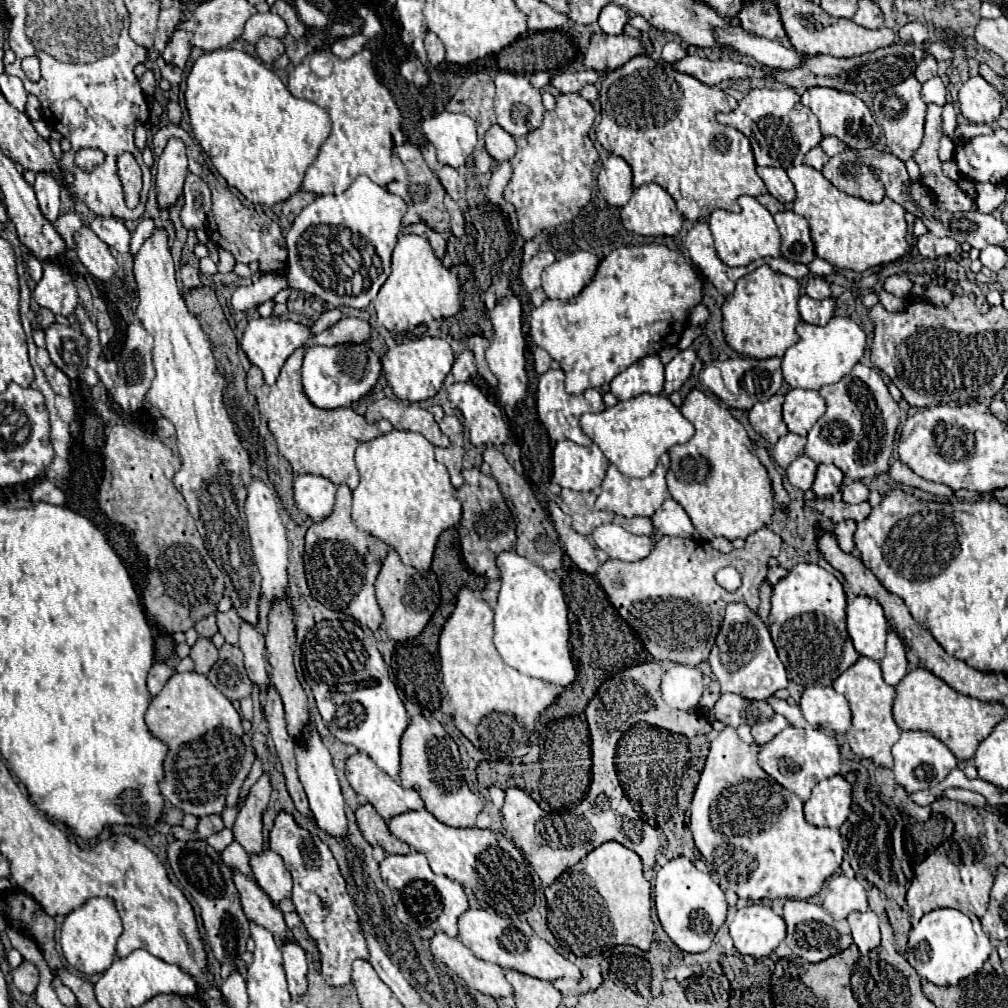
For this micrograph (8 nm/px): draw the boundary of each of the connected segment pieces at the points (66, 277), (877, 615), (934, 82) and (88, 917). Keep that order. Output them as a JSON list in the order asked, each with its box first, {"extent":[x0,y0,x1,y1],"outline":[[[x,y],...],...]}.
[{"extent":[33,262,77,318],"outline":[[[43,262],[43,278],[33,290],[33,300],[49,308],[53,314],[69,318],[77,306],[77,290],[73,278],[61,264]]]},{"extent":[847,596,889,662],"outline":[[[857,596],[851,604],[847,604],[847,632],[861,656],[875,662],[883,660],[887,628],[889,624],[877,600]]]},{"extent":[921,76,945,106],"outline":[[[939,76],[923,82],[923,90],[921,90],[921,96],[927,104],[939,104],[943,106],[945,104],[945,86],[941,82]]]},{"extent":[61,898,121,976],"outline":[[[89,898],[83,906],[67,914],[61,926],[61,948],[67,964],[81,972],[83,976],[93,976],[105,972],[115,960],[115,942],[121,936],[121,920],[111,898]]]}]

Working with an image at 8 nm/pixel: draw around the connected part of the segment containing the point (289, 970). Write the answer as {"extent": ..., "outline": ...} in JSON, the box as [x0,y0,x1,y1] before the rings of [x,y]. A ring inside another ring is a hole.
{"extent":[281,942,307,998],"outline":[[[287,942],[281,946],[283,952],[283,966],[287,974],[289,994],[291,998],[301,998],[307,992],[307,956],[301,946],[295,942]]]}

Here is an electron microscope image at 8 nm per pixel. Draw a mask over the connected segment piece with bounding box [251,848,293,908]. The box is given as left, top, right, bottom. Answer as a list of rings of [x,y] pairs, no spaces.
[[[267,848],[263,854],[251,856],[251,868],[257,884],[263,888],[263,892],[267,892],[267,896],[271,896],[271,900],[275,900],[277,908],[281,900],[291,898],[291,874],[287,872],[279,854]]]

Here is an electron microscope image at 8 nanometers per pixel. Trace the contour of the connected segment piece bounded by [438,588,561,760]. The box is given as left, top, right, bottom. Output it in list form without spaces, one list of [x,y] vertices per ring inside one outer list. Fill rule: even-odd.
[[[461,588],[455,610],[441,630],[438,649],[443,676],[440,710],[455,718],[455,726],[475,748],[489,756],[487,760],[525,756],[535,720],[557,700],[561,688],[525,676],[501,660],[493,646],[493,610],[480,591]]]

